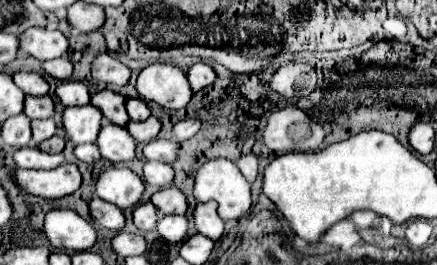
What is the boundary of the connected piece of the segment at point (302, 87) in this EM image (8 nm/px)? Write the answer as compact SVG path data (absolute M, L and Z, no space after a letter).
M288 63L278 67L270 79L270 89L286 99L306 97L316 87L316 71L306 63Z

